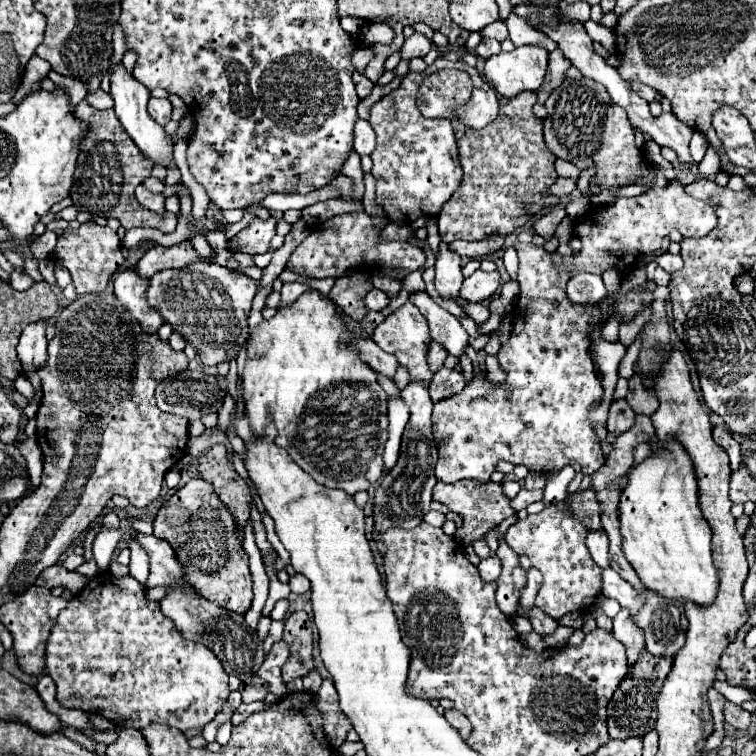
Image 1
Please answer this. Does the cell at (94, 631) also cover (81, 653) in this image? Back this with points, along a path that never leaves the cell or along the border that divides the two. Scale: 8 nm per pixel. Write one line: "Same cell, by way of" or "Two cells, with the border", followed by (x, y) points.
Same cell, by way of (87, 645)

